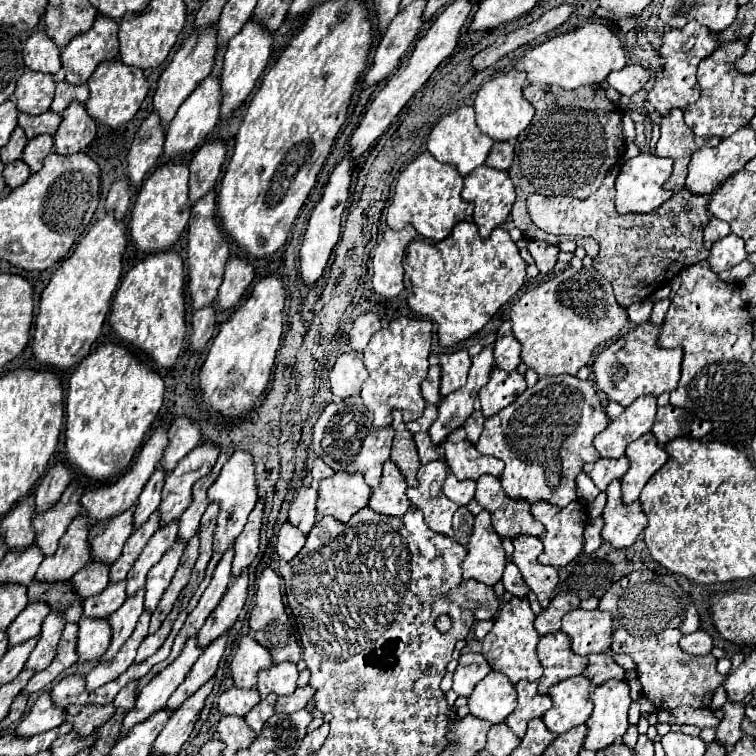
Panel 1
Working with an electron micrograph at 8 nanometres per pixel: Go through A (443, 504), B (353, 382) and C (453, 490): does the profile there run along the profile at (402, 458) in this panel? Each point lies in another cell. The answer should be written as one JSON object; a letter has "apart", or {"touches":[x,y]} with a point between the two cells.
{"A":{"touches":[416,478]},"B":"apart","C":"apart"}

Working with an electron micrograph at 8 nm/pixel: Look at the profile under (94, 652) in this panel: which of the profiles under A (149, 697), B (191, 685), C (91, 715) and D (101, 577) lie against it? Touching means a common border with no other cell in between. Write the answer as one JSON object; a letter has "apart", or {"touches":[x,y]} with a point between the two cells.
{"A":"apart","B":"apart","C":"apart","D":"apart"}

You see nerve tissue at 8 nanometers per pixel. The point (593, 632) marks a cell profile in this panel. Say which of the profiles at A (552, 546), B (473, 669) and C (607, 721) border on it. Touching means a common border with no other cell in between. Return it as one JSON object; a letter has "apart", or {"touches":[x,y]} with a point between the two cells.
{"A":"apart","B":"apart","C":"apart"}

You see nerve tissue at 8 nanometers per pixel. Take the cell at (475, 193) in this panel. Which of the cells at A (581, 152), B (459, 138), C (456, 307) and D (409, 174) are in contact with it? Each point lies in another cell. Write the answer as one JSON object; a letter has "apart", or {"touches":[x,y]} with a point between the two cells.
{"A":{"touches":[514,191]},"B":{"touches":[474,169]},"C":{"touches":[479,232]},"D":{"touches":[465,200]}}

